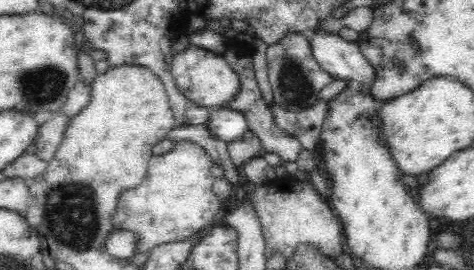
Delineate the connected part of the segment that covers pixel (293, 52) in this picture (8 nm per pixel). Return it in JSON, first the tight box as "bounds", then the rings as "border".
{"bounds":[266,32,335,111],"border":[[[300,32],[286,34],[280,42],[268,45],[266,60],[268,77],[273,92],[273,102],[292,111],[303,111],[317,101],[322,88],[335,81],[314,59],[310,36]]]}

